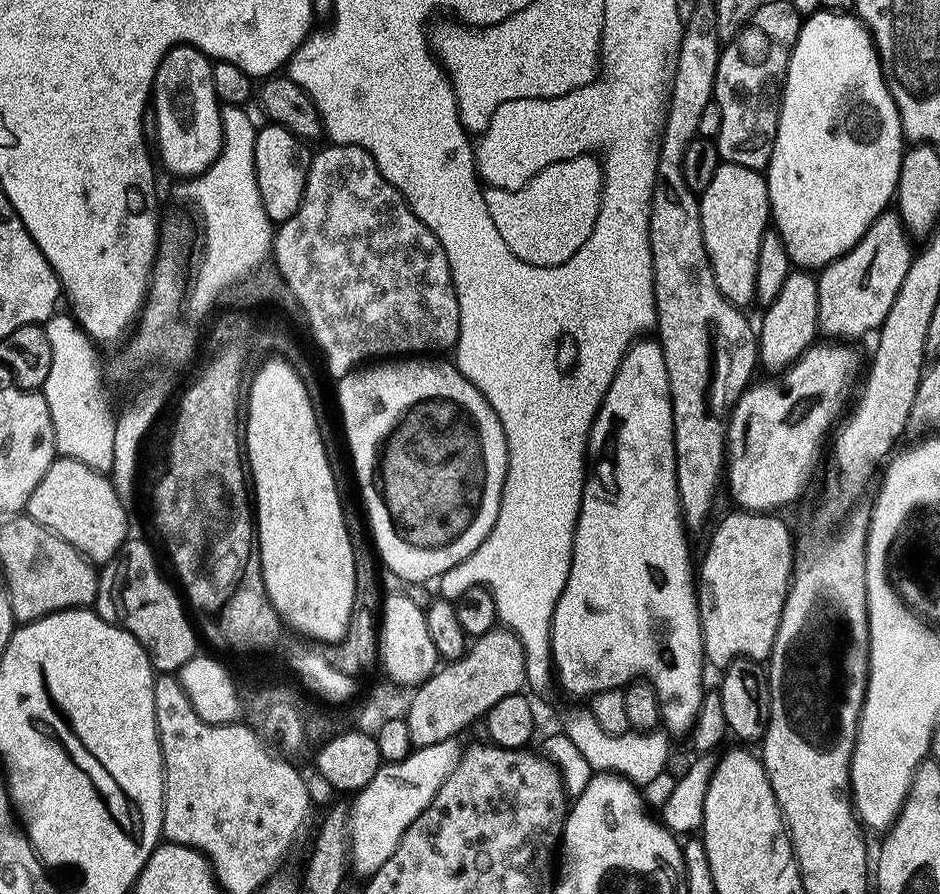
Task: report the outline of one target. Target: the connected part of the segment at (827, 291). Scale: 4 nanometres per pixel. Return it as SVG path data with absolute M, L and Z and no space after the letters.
M885 210L866 230L866 234L846 254L832 260L819 269L818 332L821 337L835 338L840 342L856 342L867 332L875 333L884 323L898 290L902 290L902 278L910 270L914 255L913 241L904 229L900 213Z

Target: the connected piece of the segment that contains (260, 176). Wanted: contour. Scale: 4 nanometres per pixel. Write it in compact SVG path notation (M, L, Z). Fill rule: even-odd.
M268 122L265 125L265 128L261 127L257 131L256 141L254 142L254 166L257 172L258 190L261 191L262 204L269 218L273 222L283 222L289 220L296 213L298 206L302 202L310 159L309 145L280 124Z

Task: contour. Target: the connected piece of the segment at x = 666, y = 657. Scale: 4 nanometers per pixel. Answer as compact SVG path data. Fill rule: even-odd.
M641 338L635 340L622 358L618 370L614 374L614 382L610 382L610 390L606 390L604 400L596 411L596 420L592 424L592 435L586 443L586 456L590 467L586 472L584 493L580 517L576 523L574 546L570 574L566 578L566 586L554 606L552 619L552 667L555 679L572 696L591 698L599 692L611 688L623 689L625 686L644 681L654 690L660 703L660 718L663 727L669 733L687 733L696 722L696 712L706 691L704 684L704 632L700 628L700 606L698 603L698 584L694 579L694 560L688 549L689 533L684 527L684 513L680 510L678 486L676 485L676 447L674 446L674 418L672 417L672 395L670 394L670 378L666 374L666 358L662 354L659 339Z

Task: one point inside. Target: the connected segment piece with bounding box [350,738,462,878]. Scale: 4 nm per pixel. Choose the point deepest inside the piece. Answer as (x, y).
(384, 809)

